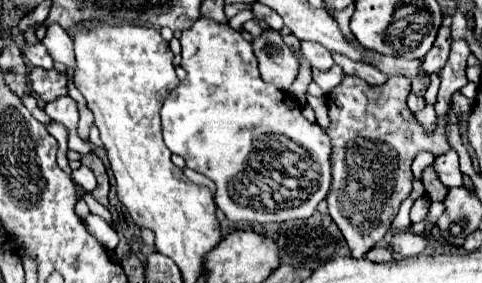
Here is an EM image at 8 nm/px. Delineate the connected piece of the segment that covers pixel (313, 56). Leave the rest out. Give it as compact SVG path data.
M306 40L300 42L300 52L302 52L302 56L304 56L314 68L328 70L328 68L334 66L334 60L332 60L330 52L328 52L324 46L316 44L316 42L306 42Z

